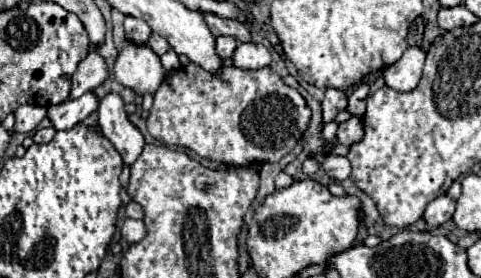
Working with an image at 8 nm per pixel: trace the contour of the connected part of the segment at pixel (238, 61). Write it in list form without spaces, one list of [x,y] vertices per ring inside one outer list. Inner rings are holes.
[[[241,43],[233,51],[233,65],[239,69],[261,69],[271,63],[271,53],[257,43]]]

